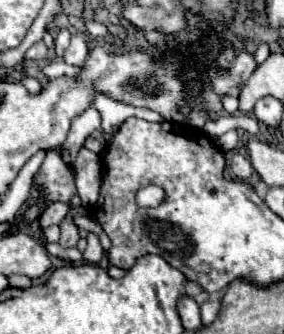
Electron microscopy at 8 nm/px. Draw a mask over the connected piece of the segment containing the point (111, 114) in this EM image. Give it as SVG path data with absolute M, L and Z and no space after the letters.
M96 96L94 106L96 106L96 110L100 112L100 118L102 118L102 130L110 132L110 134L114 134L120 128L122 120L126 120L128 116L134 116L134 114L142 116L144 120L152 120L152 122L162 120L162 116L158 116L156 112L134 108L134 106L128 106L128 104L118 104L118 102L110 100L108 96Z

